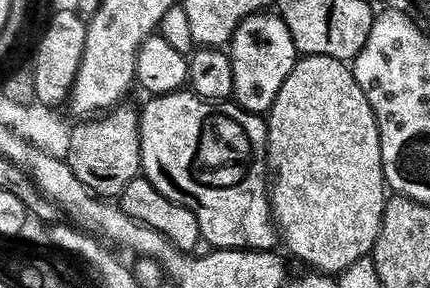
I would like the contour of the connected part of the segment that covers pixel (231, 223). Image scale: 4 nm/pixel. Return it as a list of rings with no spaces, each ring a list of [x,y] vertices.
[[[182,90],[180,92],[171,92],[168,96],[153,96],[152,99],[150,99],[150,104],[146,106],[145,109],[141,108],[139,112],[140,117],[140,130],[141,130],[141,148],[142,148],[142,164],[141,167],[143,169],[143,176],[144,179],[151,181],[154,186],[156,186],[162,194],[164,194],[167,198],[171,198],[171,202],[175,202],[179,206],[183,206],[187,210],[191,210],[191,214],[195,214],[195,218],[199,218],[199,230],[201,231],[201,236],[205,239],[207,239],[208,242],[210,242],[210,246],[214,248],[215,250],[252,250],[255,252],[268,252],[270,249],[272,249],[274,246],[273,243],[278,243],[279,240],[279,232],[278,229],[275,227],[274,221],[271,219],[271,196],[270,193],[267,191],[267,172],[264,167],[261,168],[249,168],[245,172],[245,177],[242,178],[242,180],[237,180],[234,182],[234,184],[225,184],[225,176],[223,173],[220,172],[219,169],[217,169],[217,163],[220,162],[221,156],[225,156],[230,152],[233,156],[261,156],[264,157],[266,155],[268,146],[269,146],[269,125],[266,123],[264,119],[258,113],[256,112],[247,112],[244,108],[238,106],[236,103],[233,102],[222,102],[219,104],[210,104],[207,100],[200,100],[199,97],[194,96],[192,91],[189,90]]]

